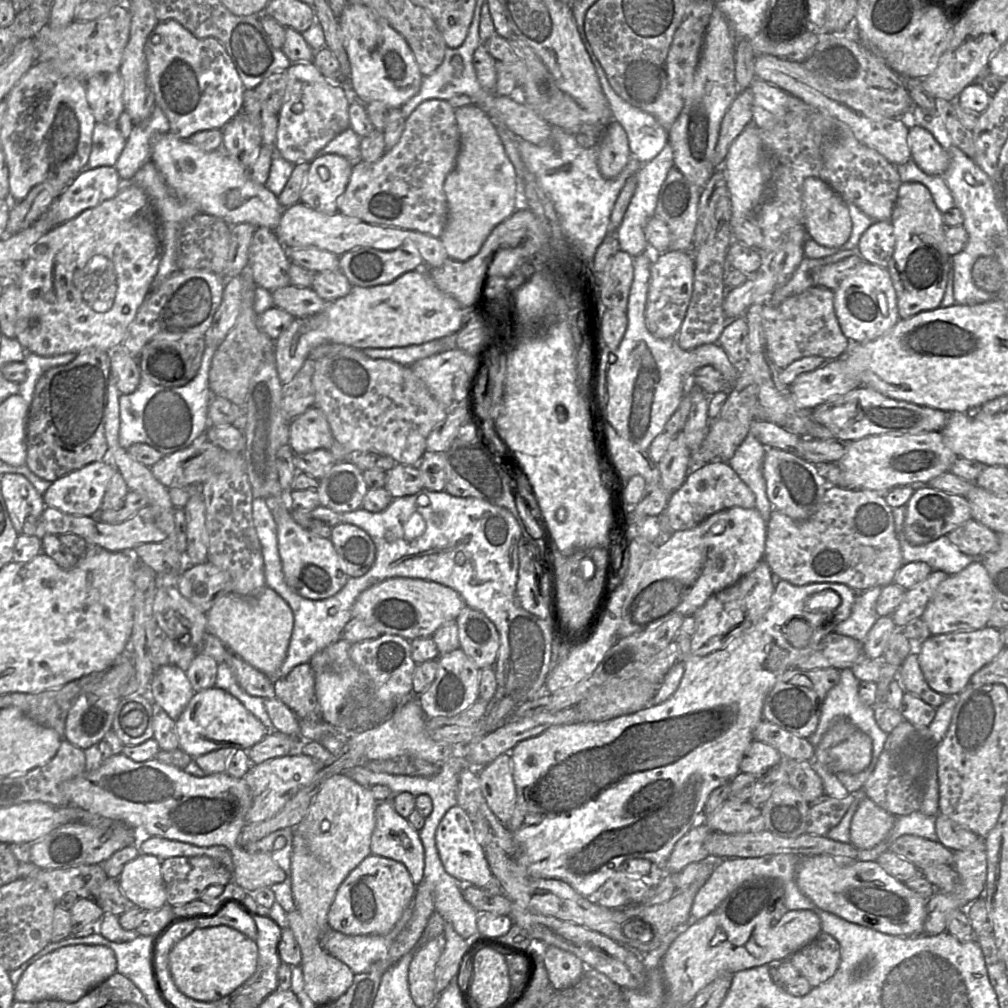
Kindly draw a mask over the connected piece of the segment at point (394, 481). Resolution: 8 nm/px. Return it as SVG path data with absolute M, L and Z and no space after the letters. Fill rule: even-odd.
M397 464L386 472L384 488L393 499L420 492L424 487L418 466Z

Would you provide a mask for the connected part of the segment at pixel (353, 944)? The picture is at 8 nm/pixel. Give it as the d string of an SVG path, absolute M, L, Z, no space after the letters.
M413 905L408 907L387 935L346 935L329 928L320 940L321 947L344 962L355 974L368 971L375 962L386 958L393 940L405 928L412 916Z

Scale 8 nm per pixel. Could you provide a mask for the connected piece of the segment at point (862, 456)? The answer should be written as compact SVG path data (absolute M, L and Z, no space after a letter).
M924 432L910 435L875 435L845 443L845 453L837 463L844 475L845 488L851 490L870 490L885 494L899 486L928 485L935 477L949 472L958 456L944 443L940 432Z

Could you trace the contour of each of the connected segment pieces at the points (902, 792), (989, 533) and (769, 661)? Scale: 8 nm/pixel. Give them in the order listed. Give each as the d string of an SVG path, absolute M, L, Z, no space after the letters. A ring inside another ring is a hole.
M903 720L888 734L877 764L863 786L865 797L894 816L909 815L919 811L923 790L922 778L925 775L926 757L935 746L928 727L915 726Z
M973 518L947 536L962 553L971 556L994 552L999 547L998 534Z
M780 580L775 587L771 606L765 615L750 629L730 641L724 648L714 651L706 656L694 656L690 654L691 636L678 633L675 642L680 649L679 660L684 662L684 674L676 691L664 702L658 705L646 706L643 709L622 715L602 722L576 722L572 724L555 725L541 734L518 742L509 752L512 761L512 774L516 787L516 803L512 818L506 825L512 832L518 844L518 857L515 859L521 869L525 869L527 875L533 878L559 879L568 883L577 893L584 897L593 895L601 886L611 878L623 862L628 859L642 858L649 860L654 866L654 877L663 875L663 868L667 862L675 844L700 820L705 803L711 792L719 786L729 784L740 772L740 762L745 751L754 740L754 730L763 720L762 709L765 698L779 677L787 670L794 668L798 660L812 652L812 647L791 648L789 641L793 641L789 631L789 623L792 620L801 620L806 627L806 635L809 627L812 634L816 633L826 622L827 627L831 624L837 626L846 620L852 610L858 592L841 583L811 583L806 585L793 585L788 581ZM824 590L832 590L841 598L840 605L831 613L812 613L807 609L808 599Z

